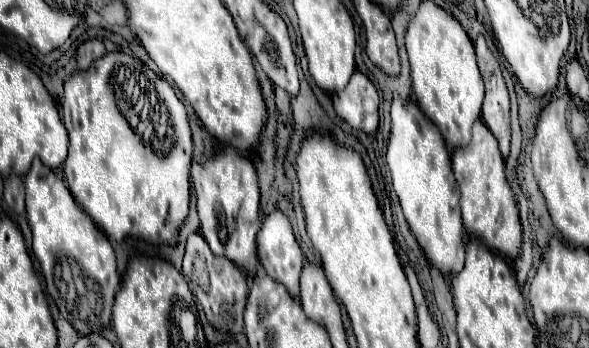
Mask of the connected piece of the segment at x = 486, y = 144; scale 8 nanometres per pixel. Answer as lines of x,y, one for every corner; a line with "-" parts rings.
481,123
473,125
473,139
467,147
453,153
453,173
459,183
459,205
463,213
463,227
477,237
491,251
517,259
521,255
521,221
515,195
505,179
505,163
499,153
495,135

